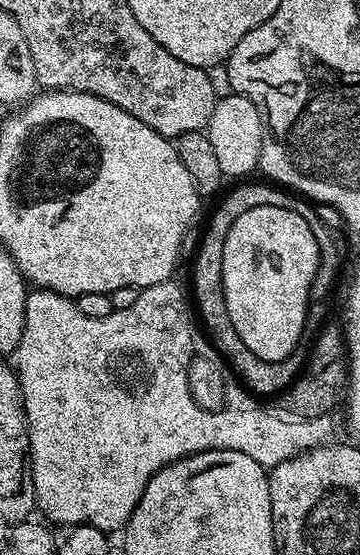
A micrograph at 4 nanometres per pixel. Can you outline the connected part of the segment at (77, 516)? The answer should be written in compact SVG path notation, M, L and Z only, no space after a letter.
M167 280L156 284L155 286L147 286L146 298L142 298L142 302L138 302L138 306L132 304L132 308L127 310L113 310L110 315L104 320L92 320L92 316L84 316L84 312L80 312L77 301L72 298L65 298L62 294L57 294L51 290L39 290L37 288L31 289L26 295L26 311L24 312L24 326L23 335L20 336L19 346L16 351L16 373L18 376L18 383L22 386L22 403L26 409L26 426L30 429L30 467L32 468L32 484L34 485L34 504L37 513L47 523L53 524L54 526L71 526L72 524L88 524L92 528L97 530L105 530L107 532L113 532L113 530L121 531L127 520L132 516L132 512L136 508L136 504L140 500L140 496L144 492L144 488L148 484L148 480L153 474L160 469L162 466L172 464L176 460L186 457L187 454L199 454L205 450L235 450L236 452L244 452L244 456L252 456L252 460L256 460L261 466L271 467L276 464L280 464L284 460L288 460L292 456L297 454L303 454L306 450L314 450L318 446L329 443L330 438L334 434L334 422L333 417L327 416L324 418L301 418L296 416L292 412L283 410L281 408L271 408L266 405L263 410L250 410L250 414L202 414L202 410L194 410L194 402L190 402L190 394L186 394L186 350L190 350L190 334L186 334L186 326L182 326L182 323L186 322L186 311L182 310L182 306L178 306L178 302L166 302L166 306L162 306L162 302L154 302L154 298L178 298L178 291L183 288L177 281Z

